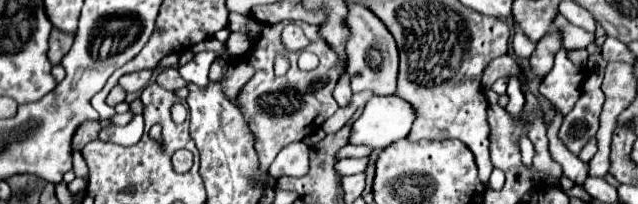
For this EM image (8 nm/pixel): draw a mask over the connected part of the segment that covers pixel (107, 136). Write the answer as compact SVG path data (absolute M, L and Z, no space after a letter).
M134 116L132 122L125 126L112 126L112 128L102 128L100 138L102 140L112 140L113 143L121 145L133 145L140 140L144 132L144 116Z

